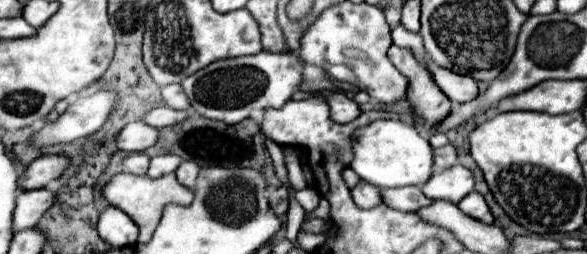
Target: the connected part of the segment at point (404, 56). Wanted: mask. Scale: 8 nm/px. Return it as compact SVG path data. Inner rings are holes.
M392 44L388 50L388 58L408 78L406 100L410 102L414 114L432 128L440 124L440 120L446 120L446 116L450 116L452 112L452 104L446 94L438 90L430 72L416 62L412 52Z

